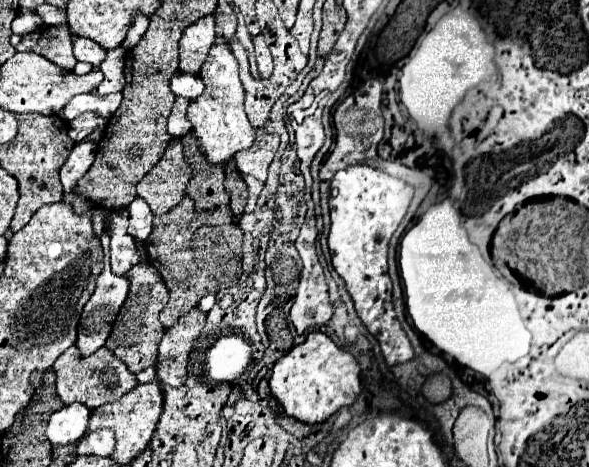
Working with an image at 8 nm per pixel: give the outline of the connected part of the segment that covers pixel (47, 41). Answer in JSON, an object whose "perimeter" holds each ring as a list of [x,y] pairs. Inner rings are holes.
{"perimeter":[[[41,25],[33,33],[21,37],[17,51],[33,51],[43,55],[45,59],[53,61],[55,65],[71,71],[77,63],[73,57],[73,41],[67,27],[53,27],[53,25]]]}

